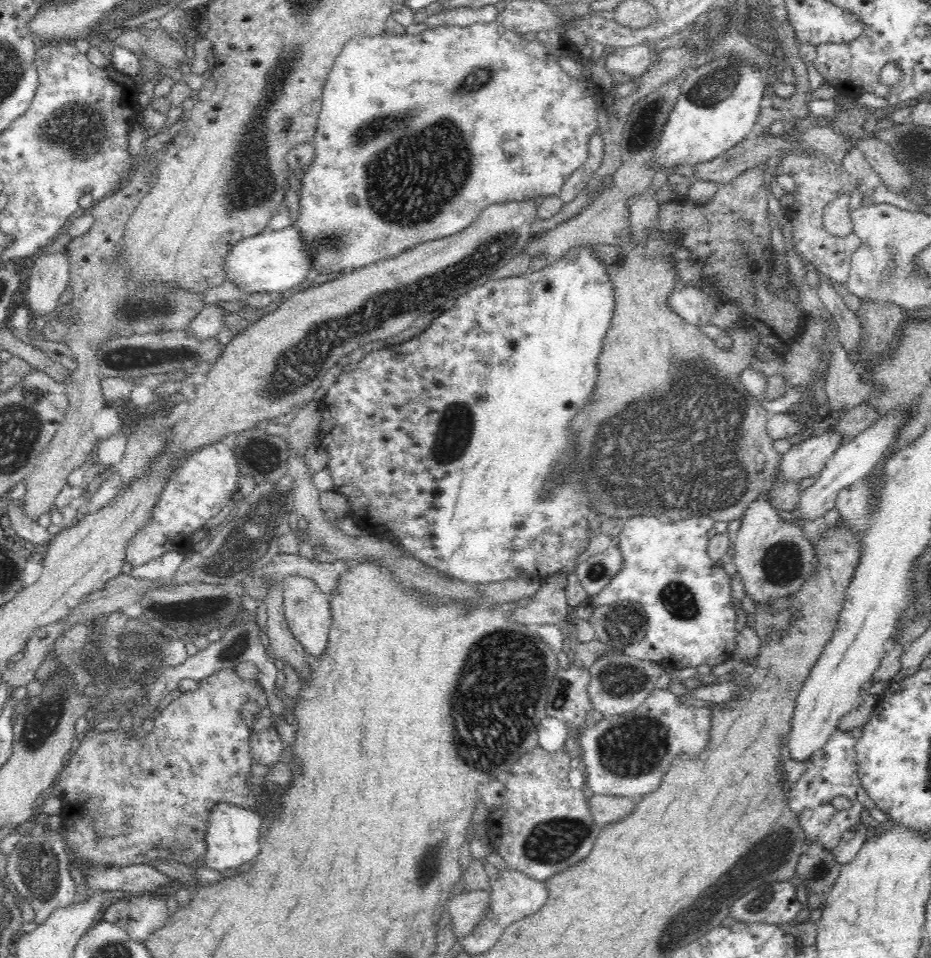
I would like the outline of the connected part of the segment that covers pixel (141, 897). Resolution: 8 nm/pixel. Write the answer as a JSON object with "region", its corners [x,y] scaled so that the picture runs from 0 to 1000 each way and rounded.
{"region":[[[153,932],[135,933],[135,936],[121,939],[110,960],[134,970],[140,980],[155,983],[180,957],[178,939],[162,932]]]}

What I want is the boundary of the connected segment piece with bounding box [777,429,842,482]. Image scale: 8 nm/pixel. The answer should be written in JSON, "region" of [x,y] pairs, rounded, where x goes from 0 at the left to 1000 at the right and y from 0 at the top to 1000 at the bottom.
{"region":[[[895,448],[851,465],[844,474],[840,474],[835,497],[846,503],[859,503],[863,499],[878,497],[902,465],[903,455]]]}

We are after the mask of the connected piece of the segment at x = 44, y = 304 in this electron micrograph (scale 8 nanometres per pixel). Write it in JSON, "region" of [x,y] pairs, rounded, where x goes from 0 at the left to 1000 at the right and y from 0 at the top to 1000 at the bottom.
{"region":[[[70,260],[68,263],[58,263],[58,264],[49,264],[49,263],[45,263],[44,266],[39,270],[39,272],[37,273],[37,278],[33,280],[33,284],[32,284],[32,288],[31,288],[31,293],[28,294],[28,303],[29,303],[29,311],[28,311],[28,316],[30,319],[30,322],[32,322],[33,324],[33,328],[34,330],[37,328],[39,328],[41,335],[40,337],[42,337],[43,339],[41,340],[41,344],[43,344],[43,340],[45,339],[46,336],[48,336],[53,331],[54,328],[56,328],[56,326],[58,326],[59,322],[61,320],[61,315],[62,312],[64,311],[64,308],[71,303],[71,300],[73,300],[73,294],[74,294],[74,290],[75,290],[75,268],[73,268],[73,262],[72,260]]]}

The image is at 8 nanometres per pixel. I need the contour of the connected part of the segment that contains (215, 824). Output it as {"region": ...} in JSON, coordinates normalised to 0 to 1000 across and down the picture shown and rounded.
{"region":[[[234,837],[232,843],[226,846],[226,854],[221,862],[221,890],[218,891],[217,903],[226,907],[241,910],[266,902],[279,889],[279,852],[273,846],[264,846],[253,840]]]}

